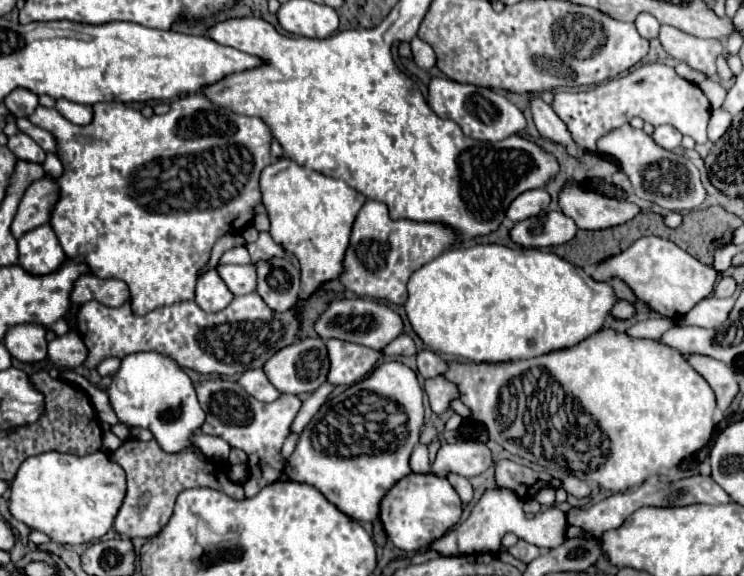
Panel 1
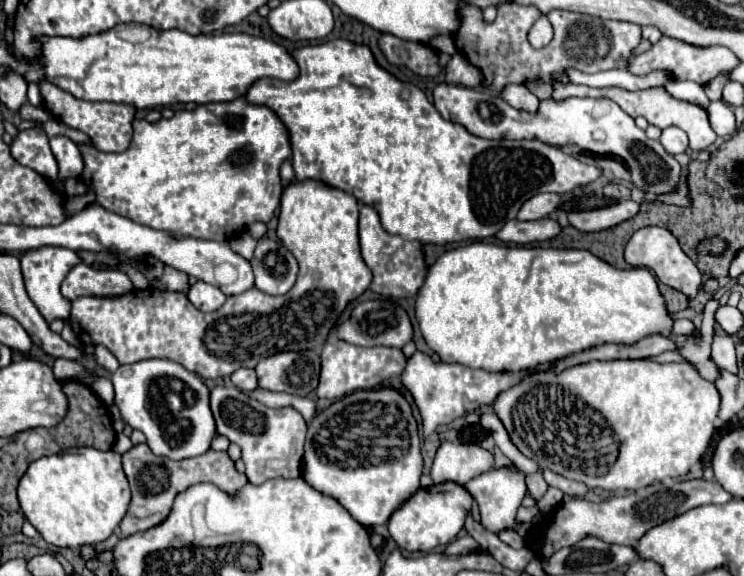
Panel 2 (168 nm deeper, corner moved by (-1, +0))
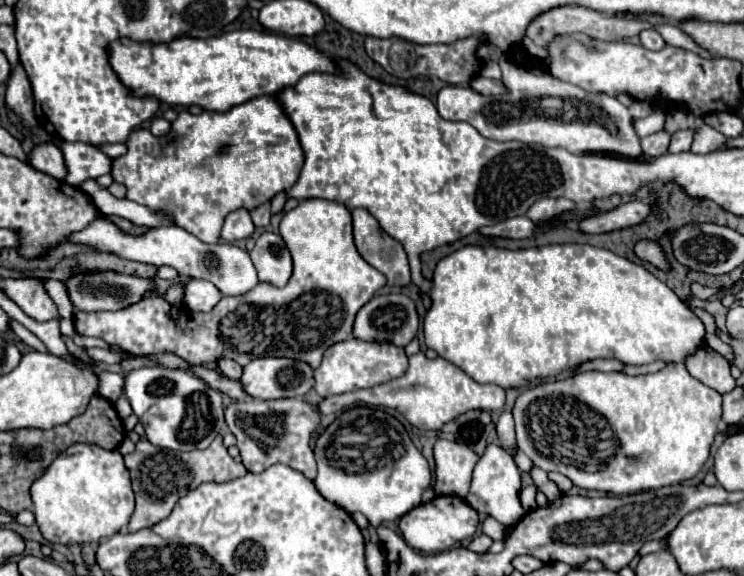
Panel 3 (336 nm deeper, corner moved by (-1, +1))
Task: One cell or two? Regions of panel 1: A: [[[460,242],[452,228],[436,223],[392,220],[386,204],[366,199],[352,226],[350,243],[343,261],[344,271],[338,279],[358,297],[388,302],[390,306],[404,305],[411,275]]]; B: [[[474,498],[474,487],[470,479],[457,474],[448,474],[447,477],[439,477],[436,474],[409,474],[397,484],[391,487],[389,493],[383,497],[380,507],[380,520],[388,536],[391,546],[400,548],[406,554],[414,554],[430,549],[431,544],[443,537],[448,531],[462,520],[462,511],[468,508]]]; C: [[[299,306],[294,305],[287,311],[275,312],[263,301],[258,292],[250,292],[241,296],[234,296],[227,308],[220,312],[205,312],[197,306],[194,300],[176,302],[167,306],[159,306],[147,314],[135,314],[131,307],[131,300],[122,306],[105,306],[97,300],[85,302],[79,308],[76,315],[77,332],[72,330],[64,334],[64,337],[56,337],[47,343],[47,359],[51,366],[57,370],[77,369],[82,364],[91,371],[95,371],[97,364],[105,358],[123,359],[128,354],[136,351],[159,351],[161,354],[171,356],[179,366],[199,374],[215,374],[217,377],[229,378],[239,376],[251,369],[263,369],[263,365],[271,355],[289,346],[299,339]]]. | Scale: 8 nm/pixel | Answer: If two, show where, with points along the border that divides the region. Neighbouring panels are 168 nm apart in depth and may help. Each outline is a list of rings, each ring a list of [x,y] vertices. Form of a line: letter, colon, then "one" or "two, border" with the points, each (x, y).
A: one
B: two, border (446, 477), (455, 490), (463, 509)
C: two, border (78, 334), (88, 352), (84, 359), (84, 364)

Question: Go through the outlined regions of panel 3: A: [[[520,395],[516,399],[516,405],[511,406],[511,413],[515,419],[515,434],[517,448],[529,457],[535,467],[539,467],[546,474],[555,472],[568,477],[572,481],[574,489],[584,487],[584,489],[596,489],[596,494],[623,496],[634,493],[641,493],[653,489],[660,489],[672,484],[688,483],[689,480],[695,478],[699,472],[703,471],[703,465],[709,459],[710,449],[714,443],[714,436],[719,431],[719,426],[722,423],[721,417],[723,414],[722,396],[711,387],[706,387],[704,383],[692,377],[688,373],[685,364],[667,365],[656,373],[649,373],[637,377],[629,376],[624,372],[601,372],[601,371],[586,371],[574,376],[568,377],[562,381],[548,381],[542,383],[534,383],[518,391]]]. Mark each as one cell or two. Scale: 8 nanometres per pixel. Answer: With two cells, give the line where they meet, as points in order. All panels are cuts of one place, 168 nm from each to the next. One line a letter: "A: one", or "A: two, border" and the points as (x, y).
A: one

